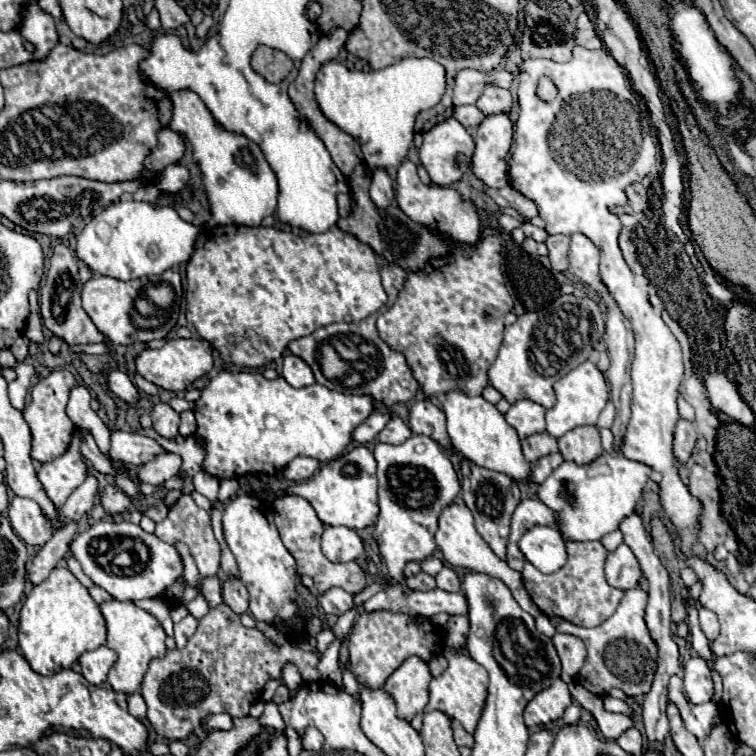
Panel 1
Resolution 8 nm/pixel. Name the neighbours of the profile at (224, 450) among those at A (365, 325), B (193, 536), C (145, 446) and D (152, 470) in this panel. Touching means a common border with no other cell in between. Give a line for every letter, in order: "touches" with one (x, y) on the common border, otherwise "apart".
A: touches (347, 393)
B: apart
C: apart
D: apart

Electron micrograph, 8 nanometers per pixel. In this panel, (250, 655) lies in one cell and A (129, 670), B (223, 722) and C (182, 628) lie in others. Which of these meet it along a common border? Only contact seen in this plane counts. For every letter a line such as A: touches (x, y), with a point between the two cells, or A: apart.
A: touches (147, 668)
B: touches (216, 713)
C: touches (189, 638)

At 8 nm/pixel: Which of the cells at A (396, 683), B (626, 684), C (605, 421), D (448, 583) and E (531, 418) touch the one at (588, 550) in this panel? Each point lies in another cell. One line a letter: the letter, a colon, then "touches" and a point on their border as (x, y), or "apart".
A: apart
B: touches (600, 623)
C: apart
D: apart
E: apart

